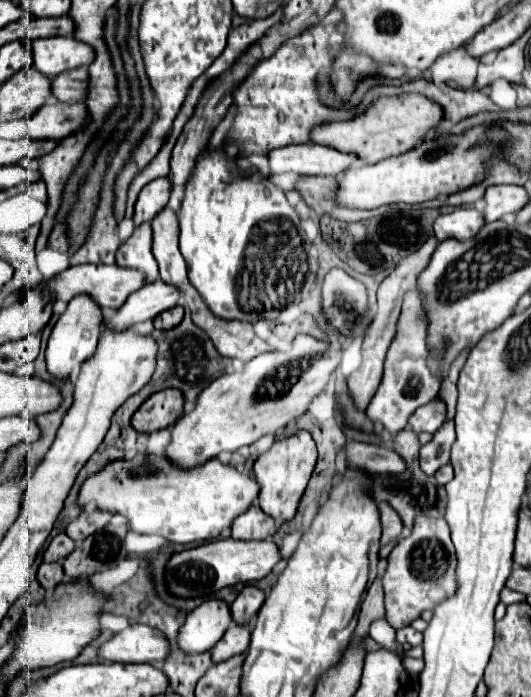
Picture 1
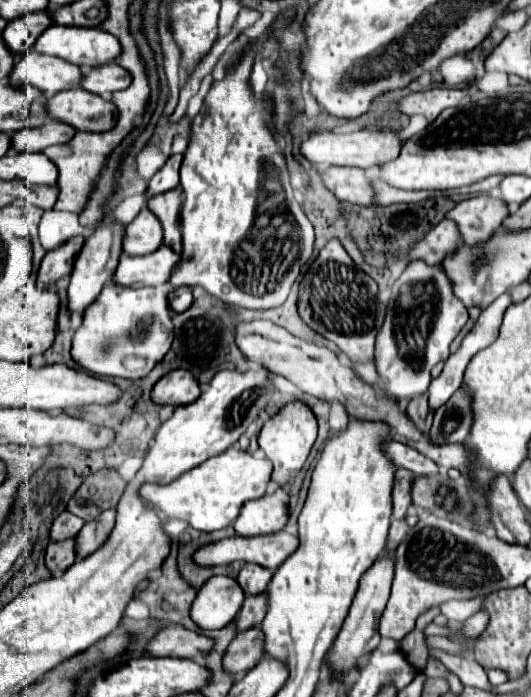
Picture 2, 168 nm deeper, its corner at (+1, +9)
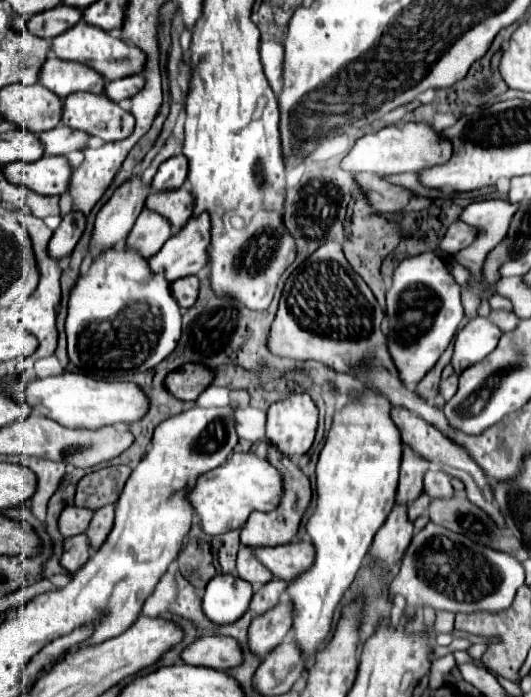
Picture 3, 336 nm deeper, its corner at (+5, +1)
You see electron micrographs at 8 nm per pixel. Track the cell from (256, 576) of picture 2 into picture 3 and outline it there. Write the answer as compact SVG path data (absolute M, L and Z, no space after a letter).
M240 547L238 561L236 561L236 569L238 569L238 575L242 579L250 581L252 585L268 583L272 579L272 573L256 559L252 547Z

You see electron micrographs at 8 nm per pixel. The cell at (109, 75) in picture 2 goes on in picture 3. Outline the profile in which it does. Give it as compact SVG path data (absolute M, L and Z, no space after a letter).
M130 75L130 77L124 77L124 79L116 79L112 83L106 85L106 95L118 103L122 99L128 99L132 95L136 95L136 91L142 91L144 89L144 75Z

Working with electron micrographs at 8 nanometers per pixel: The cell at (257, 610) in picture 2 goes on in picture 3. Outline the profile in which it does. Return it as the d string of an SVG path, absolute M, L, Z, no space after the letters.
M272 579L272 581L264 583L264 587L258 587L252 597L252 603L250 603L250 613L262 615L268 609L276 607L282 593L284 593L284 587L288 587L288 581L282 581L282 579L278 579L278 581Z

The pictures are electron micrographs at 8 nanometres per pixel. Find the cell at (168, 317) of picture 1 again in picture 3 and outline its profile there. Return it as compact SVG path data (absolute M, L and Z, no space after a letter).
M192 275L188 279L178 279L176 283L172 283L172 293L180 307L184 307L184 309L192 307L198 297L198 277Z

